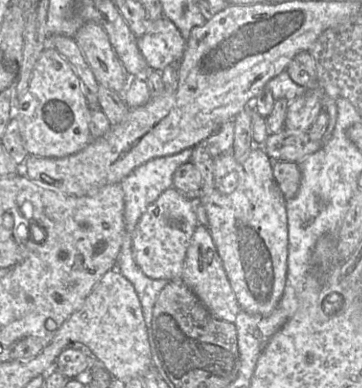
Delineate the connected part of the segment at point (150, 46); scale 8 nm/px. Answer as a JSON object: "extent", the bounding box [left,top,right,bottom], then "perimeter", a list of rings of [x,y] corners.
{"extent":[137,16,186,71],"perimeter":[[[163,16],[137,38],[137,46],[149,71],[162,71],[166,66],[180,62],[186,40],[176,25]]]}

